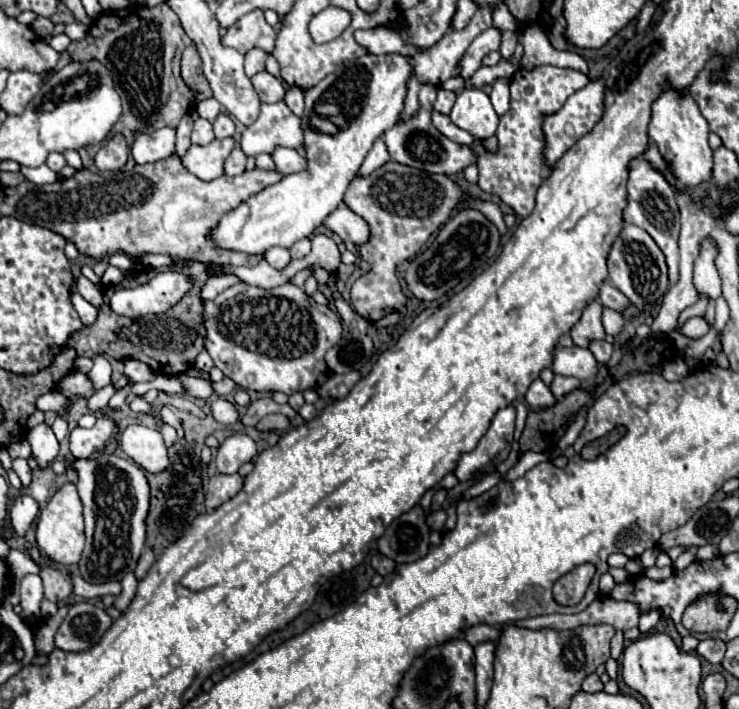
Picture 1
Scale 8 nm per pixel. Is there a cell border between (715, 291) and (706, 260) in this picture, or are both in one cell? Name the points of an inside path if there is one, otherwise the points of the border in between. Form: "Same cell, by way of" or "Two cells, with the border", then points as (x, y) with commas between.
Same cell, by way of (709, 276)

